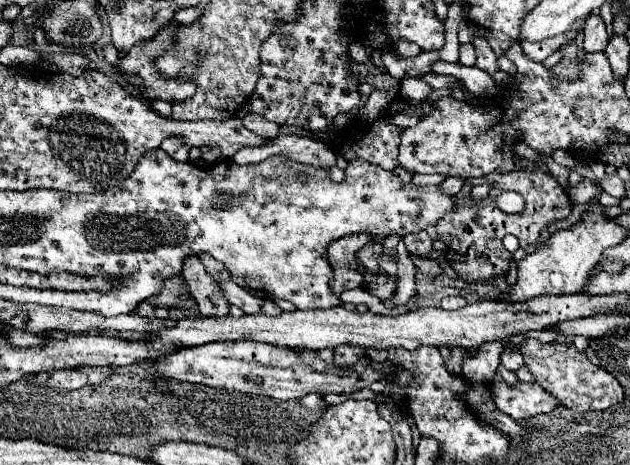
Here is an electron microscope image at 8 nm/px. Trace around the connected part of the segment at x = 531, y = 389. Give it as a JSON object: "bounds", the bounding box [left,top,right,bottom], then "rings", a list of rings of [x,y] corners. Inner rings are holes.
{"bounds":[492,378,558,420],"rings":[[[494,378],[492,390],[496,390],[494,402],[498,410],[512,416],[514,420],[528,420],[536,414],[550,412],[558,406],[558,400],[552,398],[552,394],[548,394],[548,390],[544,390],[538,382],[522,382],[520,386],[510,388],[504,382],[496,382]]]}

